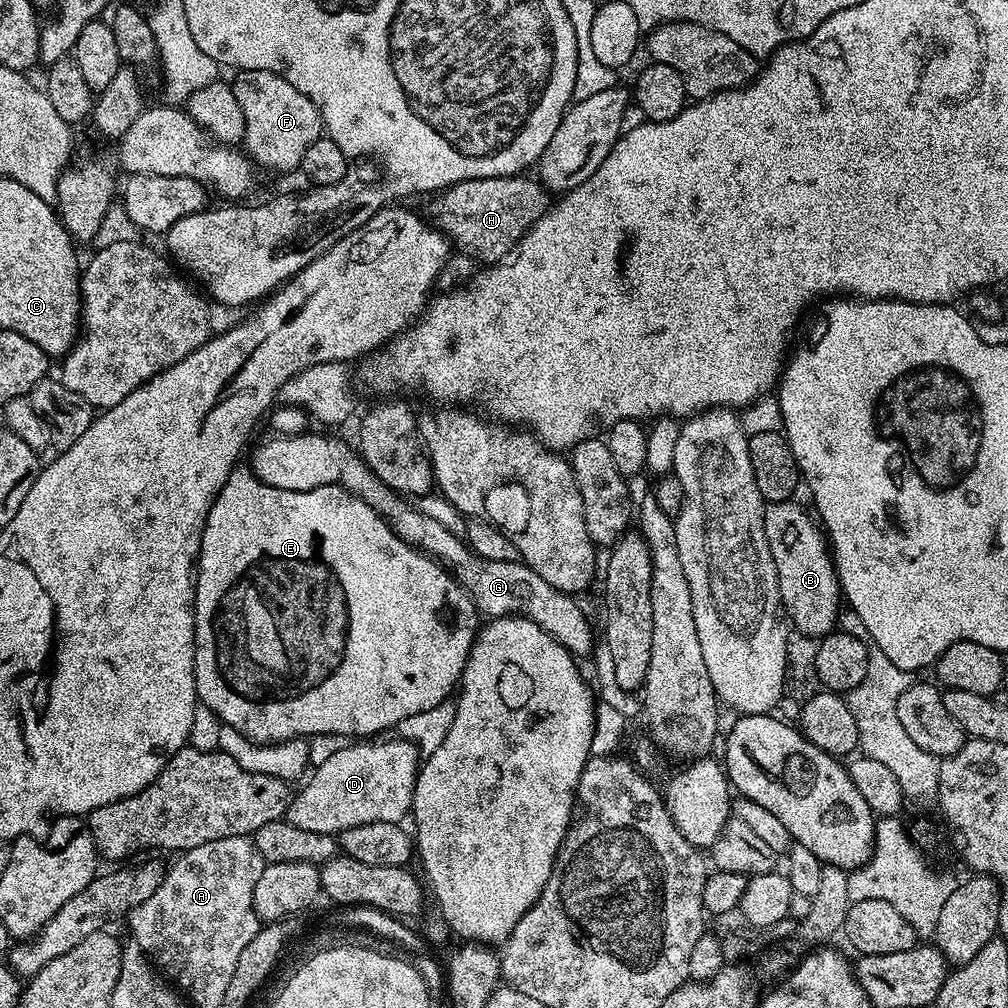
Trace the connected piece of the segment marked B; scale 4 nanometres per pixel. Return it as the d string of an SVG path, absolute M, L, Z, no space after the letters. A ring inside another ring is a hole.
M778 500L769 503L764 510L764 533L768 539L770 554L774 558L774 566L778 574L780 602L791 627L795 631L797 628L804 636L823 638L837 627L836 619L840 616L840 604L842 608L842 593L840 578L836 565L832 562L830 545L825 533L822 531L821 525L811 515L809 516L796 505L796 502Z

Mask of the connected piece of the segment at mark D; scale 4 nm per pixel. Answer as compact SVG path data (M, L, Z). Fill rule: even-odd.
M388 738L345 743L326 762L315 765L304 788L293 795L286 819L298 830L314 830L327 836L350 830L350 826L366 826L366 822L401 823L412 806L422 756L409 740L384 739Z

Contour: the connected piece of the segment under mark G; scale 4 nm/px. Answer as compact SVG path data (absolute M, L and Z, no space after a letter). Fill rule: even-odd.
M305 430L295 434L284 434L279 438L272 438L276 440L266 441L253 454L250 467L263 484L269 484L282 490L294 490L295 492L309 492L323 484L339 484L347 492L352 492L358 498L362 498L362 502L366 502L371 506L394 529L398 538L402 538L412 548L431 556L433 560L443 564L459 580L465 592L472 597L477 609L483 615L485 612L485 617L495 618L498 616L511 616L513 614L525 617L533 620L538 626L542 626L542 630L549 632L573 656L583 658L583 656L591 657L593 655L594 639L592 640L592 624L588 621L587 614L576 605L575 600L577 599L573 595L550 586L550 582L546 582L546 578L542 578L539 574L534 574L534 570L530 570L530 566L520 560L515 560L514 562L494 562L493 560L484 560L483 557L475 555L461 537L450 534L450 530L446 530L446 526L439 524L436 519L430 518L430 514L422 514L419 506L412 505L411 508L408 505L411 503L401 499L392 488L387 488L368 469L368 463L363 460L359 451L353 445L351 448L344 440L335 440L332 436L319 436L318 433L312 431Z

